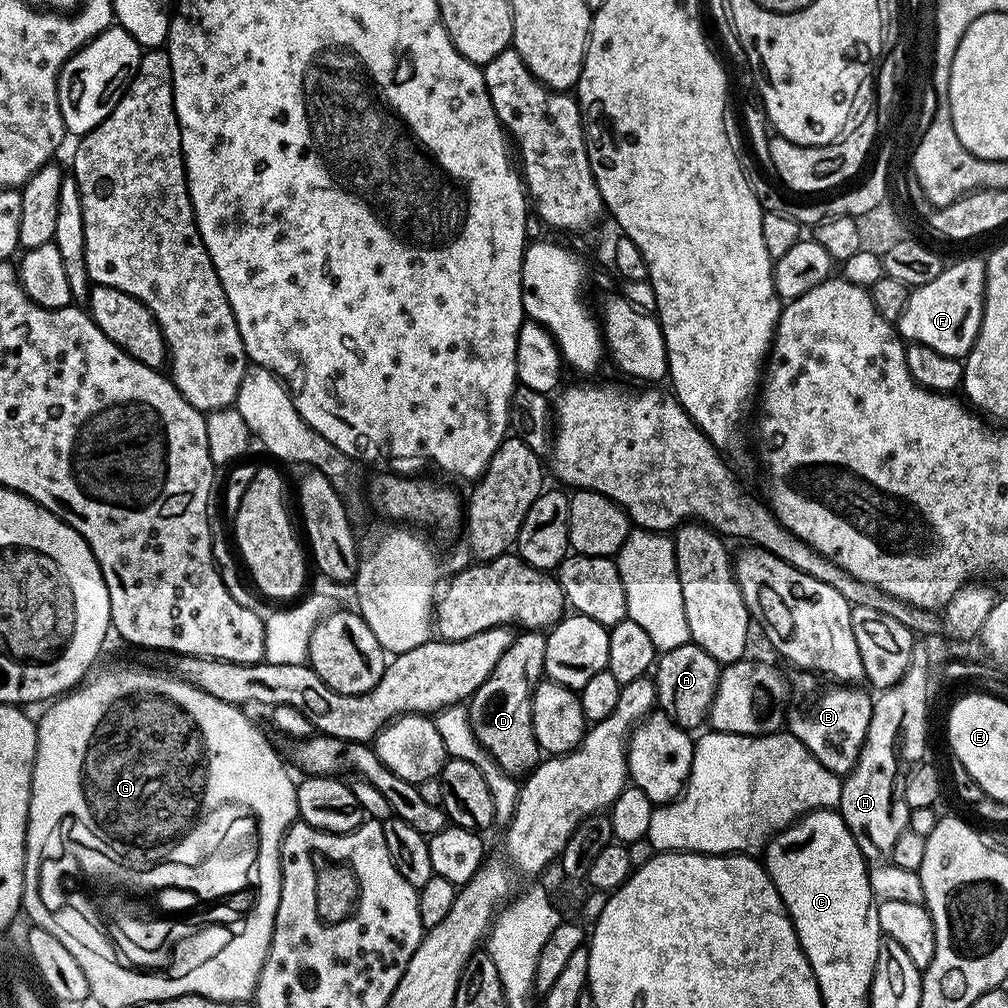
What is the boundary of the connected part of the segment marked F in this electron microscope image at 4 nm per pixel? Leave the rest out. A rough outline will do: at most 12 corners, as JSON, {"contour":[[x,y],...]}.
{"contour":[[983,259],[913,287],[901,337],[967,356],[982,326]]}

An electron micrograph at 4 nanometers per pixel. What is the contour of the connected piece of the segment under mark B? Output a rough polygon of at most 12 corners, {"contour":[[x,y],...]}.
{"contour":[[791,674],[787,731],[841,778],[872,717],[863,687]]}

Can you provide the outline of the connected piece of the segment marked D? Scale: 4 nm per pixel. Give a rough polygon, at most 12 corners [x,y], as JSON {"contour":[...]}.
{"contour":[[513,635],[466,704],[478,738],[507,776],[542,759],[532,692],[547,635]]}

